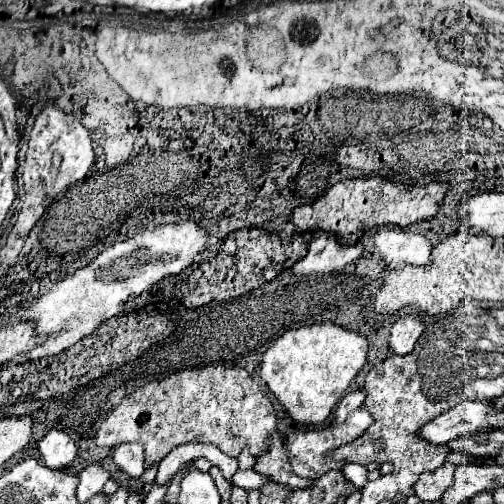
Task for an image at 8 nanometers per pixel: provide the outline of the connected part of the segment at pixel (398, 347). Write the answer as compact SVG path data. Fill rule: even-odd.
M404 314L392 326L390 348L394 350L394 354L400 356L408 354L422 332L424 332L424 322L420 320L420 314Z

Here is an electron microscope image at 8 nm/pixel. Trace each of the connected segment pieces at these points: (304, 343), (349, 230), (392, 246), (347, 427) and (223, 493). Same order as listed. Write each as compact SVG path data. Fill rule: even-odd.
M320 322L284 332L262 356L262 380L298 424L322 424L366 362L368 340L354 330Z
M374 176L374 178L352 178L352 180L342 180L334 184L328 194L318 198L314 204L300 206L292 214L292 224L296 224L296 232L316 232L316 230L326 230L338 234L346 244L356 244L364 232L378 228L378 226L410 226L420 220L430 220L438 214L442 200L448 196L450 186L446 182L430 182L430 184L404 184L404 182L390 182L388 178Z
M382 228L374 236L374 248L384 258L386 264L412 264L412 266L426 266L430 264L432 242L414 232L406 230L388 230Z
M360 406L356 408L342 424L330 424L330 426L316 426L316 428L302 428L302 430L292 430L284 436L284 444L290 452L290 464L292 464L292 470L298 474L298 476L306 476L306 478L318 478L322 474L326 474L328 470L342 470L344 466L338 464L338 460L328 460L328 452L334 452L336 448L344 446L344 444L350 444L352 440L360 438L366 428L372 424L372 416L370 412Z
M212 466L209 470L209 474L215 481L221 499L223 501L229 501L232 491L232 486L230 483L224 478L221 470L217 466Z

